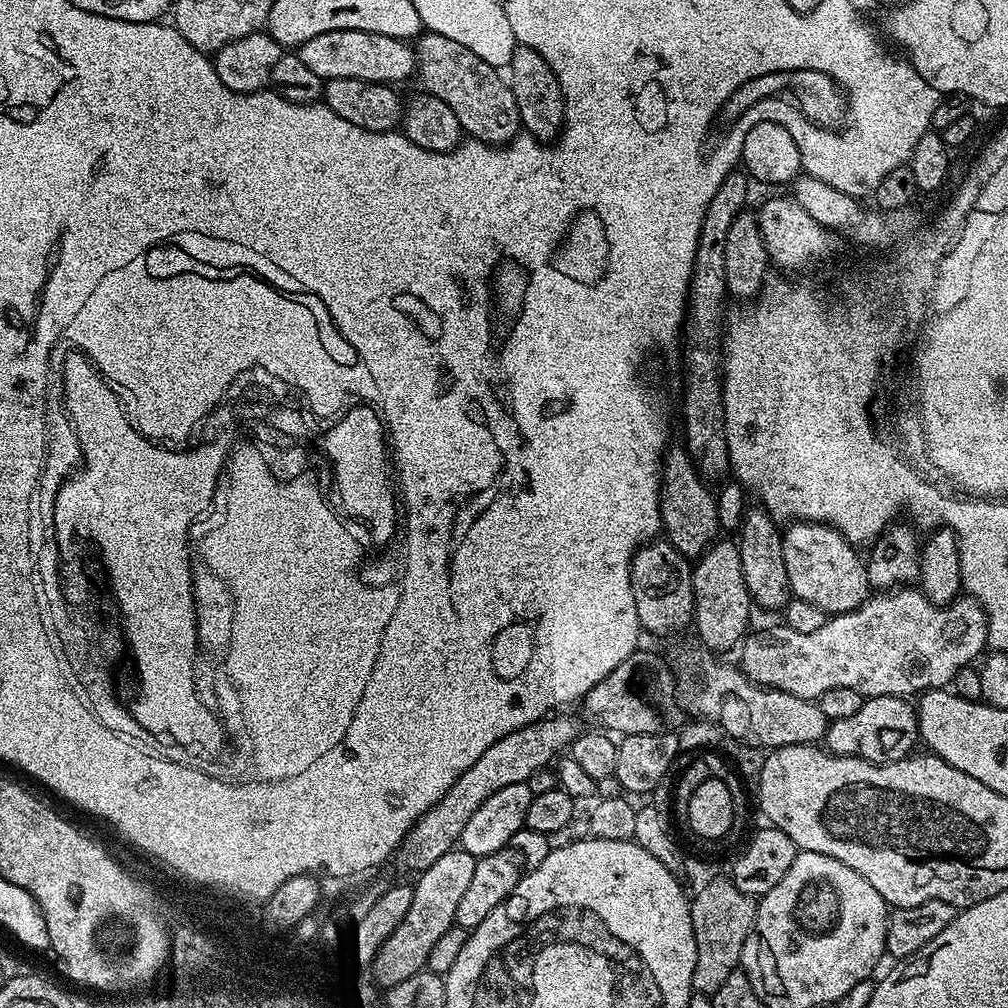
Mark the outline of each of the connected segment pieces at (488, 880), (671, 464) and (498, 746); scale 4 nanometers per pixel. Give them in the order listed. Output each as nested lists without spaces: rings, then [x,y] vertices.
[[[523,827],[496,853],[477,859],[471,881],[458,902],[455,927],[469,930],[477,928],[511,894],[514,886],[518,886],[518,882],[526,878],[526,874],[530,874],[540,865],[549,851],[549,837],[538,834],[538,830]]]
[[[669,451],[662,460],[662,487],[660,489],[662,532],[668,543],[674,545],[684,556],[696,558],[717,539],[721,531],[716,496],[713,489],[708,489],[711,487],[704,477],[696,471],[687,451],[671,452]]]
[[[564,714],[544,717],[538,722],[530,723],[529,726],[511,731],[505,738],[494,742],[478,761],[462,774],[462,778],[458,778],[458,782],[454,782],[450,790],[446,790],[446,794],[437,804],[430,806],[430,810],[419,816],[394,853],[397,866],[404,872],[412,872],[411,874],[430,870],[430,866],[434,866],[434,862],[438,862],[442,854],[452,851],[459,845],[466,822],[473,817],[478,806],[495,791],[514,783],[527,784],[534,770],[549,767],[557,759],[558,754],[571,749],[578,735],[578,727],[576,728],[570,717],[560,715]]]

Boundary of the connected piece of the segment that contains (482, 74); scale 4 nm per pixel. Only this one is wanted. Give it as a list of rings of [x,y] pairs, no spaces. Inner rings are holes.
[[[425,31],[415,37],[414,51],[415,75],[418,80],[420,76],[424,83],[423,91],[429,96],[442,98],[442,102],[454,110],[454,118],[458,118],[461,129],[471,139],[481,140],[483,144],[506,146],[521,135],[518,105],[509,81],[497,69],[482,62],[474,50],[466,50],[466,46],[450,38],[442,38],[442,34]]]

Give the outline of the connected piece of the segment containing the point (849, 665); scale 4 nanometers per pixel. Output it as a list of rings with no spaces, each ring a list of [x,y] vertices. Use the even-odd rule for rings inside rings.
[[[896,586],[891,590],[877,591],[875,594],[869,595],[868,599],[863,604],[858,605],[853,612],[841,612],[825,619],[823,626],[818,630],[812,631],[811,634],[798,634],[798,630],[793,628],[787,626],[779,627],[764,628],[761,632],[749,631],[738,648],[738,653],[740,652],[740,660],[738,659],[739,667],[755,684],[761,684],[763,688],[782,690],[786,694],[794,694],[803,700],[814,701],[819,701],[820,696],[826,694],[826,690],[835,690],[838,686],[850,686],[850,690],[858,690],[858,694],[862,694],[866,698],[869,696],[902,696],[912,698],[917,694],[931,692],[934,688],[948,688],[953,683],[955,675],[963,668],[969,667],[973,663],[972,659],[980,651],[983,650],[984,652],[988,643],[988,615],[985,614],[984,608],[978,600],[973,600],[971,596],[964,594],[947,606],[935,604],[927,600],[923,592],[916,586]]]

